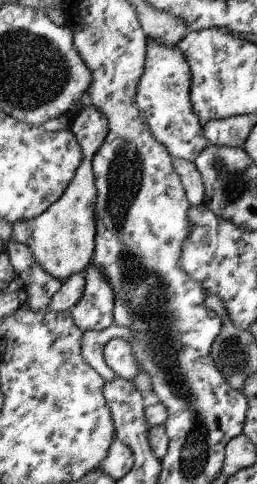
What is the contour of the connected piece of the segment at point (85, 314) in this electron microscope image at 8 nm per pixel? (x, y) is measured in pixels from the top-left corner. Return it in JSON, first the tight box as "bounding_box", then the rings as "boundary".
{"bounding_box":[72,263,115,331],"boundary":[[[91,263],[85,271],[85,289],[72,307],[75,325],[85,331],[101,331],[114,323],[115,291],[107,281],[107,273]]]}

